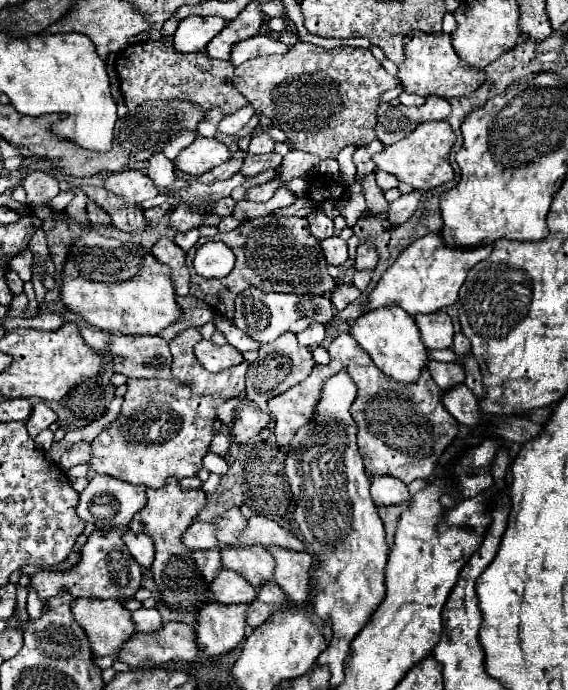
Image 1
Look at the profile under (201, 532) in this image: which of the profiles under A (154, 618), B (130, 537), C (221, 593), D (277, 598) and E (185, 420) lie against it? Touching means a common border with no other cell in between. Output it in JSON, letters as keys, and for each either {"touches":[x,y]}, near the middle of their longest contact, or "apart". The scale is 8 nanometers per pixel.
{"A":"apart","B":"apart","C":"apart","D":"apart","E":"apart"}

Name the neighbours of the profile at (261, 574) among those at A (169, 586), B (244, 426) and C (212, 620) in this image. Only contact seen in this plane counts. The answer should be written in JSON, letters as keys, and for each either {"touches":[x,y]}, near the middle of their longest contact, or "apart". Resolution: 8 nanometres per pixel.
{"A":"apart","B":"apart","C":"apart"}

